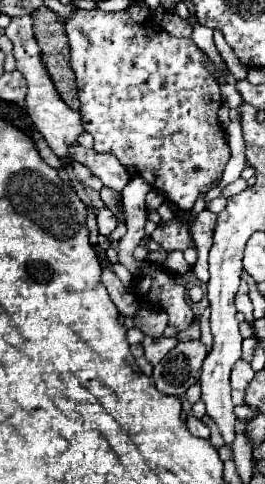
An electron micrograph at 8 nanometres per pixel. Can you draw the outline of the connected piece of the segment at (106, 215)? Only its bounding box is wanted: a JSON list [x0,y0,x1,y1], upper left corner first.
[97,207,117,235]

